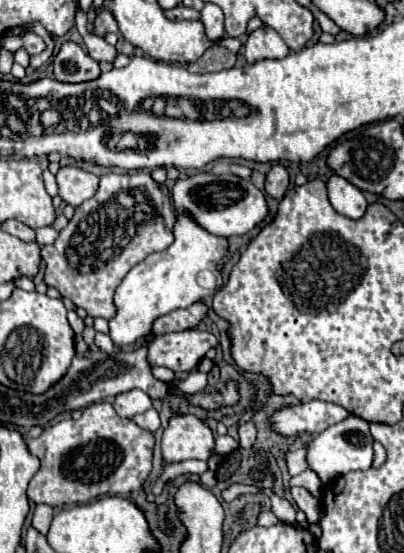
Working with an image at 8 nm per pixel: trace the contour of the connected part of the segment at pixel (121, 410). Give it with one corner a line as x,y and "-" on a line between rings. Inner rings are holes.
130,390
124,394
118,394
114,400
114,408
118,416
122,418
134,418
140,412
146,412
152,406
152,400
146,392
142,390

